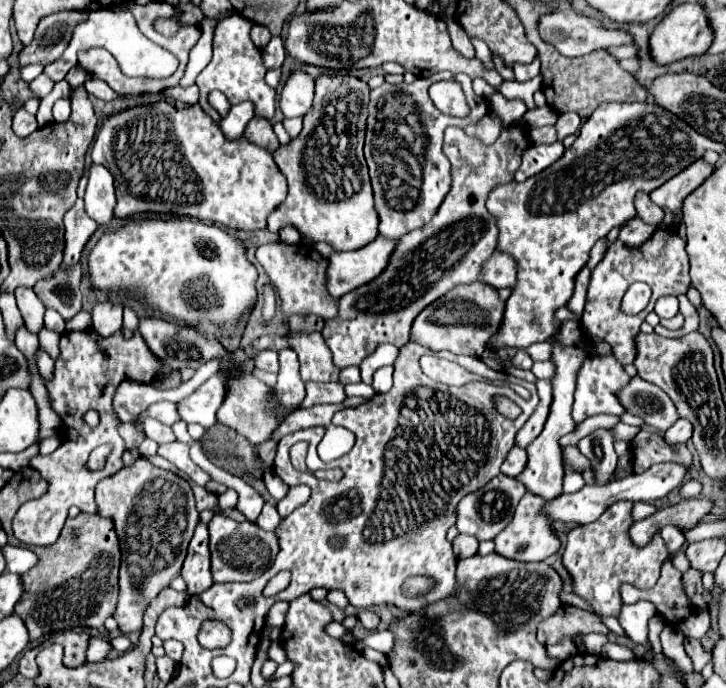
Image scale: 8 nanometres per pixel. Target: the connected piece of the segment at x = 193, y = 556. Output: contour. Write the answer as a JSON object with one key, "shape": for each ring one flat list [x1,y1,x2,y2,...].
{"shape":[[198,522,198,526,196,526,196,532,190,540,188,554,186,554,186,560,184,560,184,568,180,570,180,576,184,578,184,582,188,586,188,594,204,592,212,584,208,526,204,522]]}

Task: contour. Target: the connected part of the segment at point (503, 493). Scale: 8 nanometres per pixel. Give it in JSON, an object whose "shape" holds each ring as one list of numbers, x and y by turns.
{"shape":[[498,474,488,484,484,484,476,492,472,492,460,500,460,504,456,508,456,528,462,534,474,536,478,540,494,540,496,532,500,532,512,520,516,504,520,502,520,498,524,494,526,494,526,488,516,478]]}

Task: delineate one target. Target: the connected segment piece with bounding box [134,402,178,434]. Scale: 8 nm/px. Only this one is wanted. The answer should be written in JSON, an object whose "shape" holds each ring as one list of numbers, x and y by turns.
{"shape":[[156,402,156,404,150,404,148,410,144,410,144,412,136,418,136,422,134,422,134,426,140,430,140,434,144,434,144,428,142,428,144,418,156,418,156,420,160,420,162,424,172,426,172,424,178,420,176,404,172,404,172,402]]}

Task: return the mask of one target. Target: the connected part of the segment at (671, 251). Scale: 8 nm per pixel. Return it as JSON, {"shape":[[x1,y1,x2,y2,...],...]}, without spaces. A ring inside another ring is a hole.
{"shape":[[660,224,658,232,654,232,654,236,648,242,644,242,640,248,626,248,622,242,616,240,608,248,602,262,592,270,590,284,588,284,588,296,586,296,586,308,580,318,582,330,592,344,596,344,598,340,608,342,612,346,612,352,616,354,616,360,620,360,620,364,632,364,636,356,632,338,640,330,640,324,644,322,646,314,652,312,654,302,660,296,684,294,688,284,690,284,690,276,688,276,688,254,684,250,684,240,670,226],[636,280,646,282,652,288,652,300,640,314,630,316,622,312,620,302,628,286]]}

